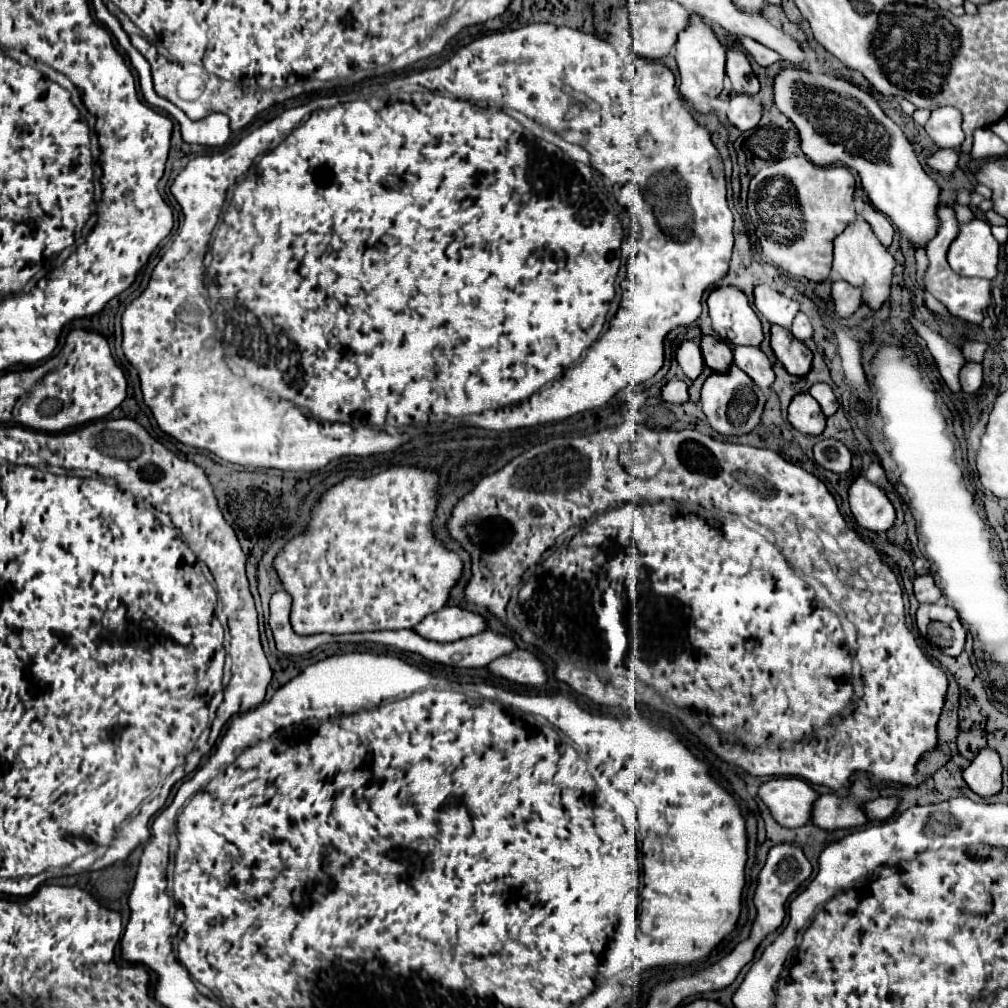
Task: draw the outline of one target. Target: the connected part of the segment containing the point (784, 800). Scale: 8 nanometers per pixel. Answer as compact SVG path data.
M778 777L778 779L770 779L766 783L762 783L758 787L758 797L764 801L764 805L768 807L770 815L774 817L774 821L786 829L794 829L794 827L802 827L810 821L810 811L812 811L812 803L816 801L816 793L814 789L798 779L798 777Z

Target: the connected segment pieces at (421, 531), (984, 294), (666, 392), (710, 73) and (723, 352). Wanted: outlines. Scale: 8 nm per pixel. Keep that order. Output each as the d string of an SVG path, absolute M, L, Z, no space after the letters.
M390 467L370 479L354 479L348 477L342 483L334 485L328 489L322 499L316 503L310 527L294 537L274 559L274 565L278 569L280 581L284 589L292 597L292 613L290 613L290 623L298 635L316 635L316 633L358 633L358 631L382 631L382 629L408 629L408 627L398 627L398 625L418 625L426 615L438 611L444 607L448 601L448 591L456 583L456 579L462 573L462 559L454 553L444 549L430 533L430 521L434 517L436 509L436 485L438 485L438 475L434 475L428 469L416 469L416 467Z
M944 205L938 209L938 231L934 235L934 239L930 239L930 245L926 245L926 255L928 255L928 269L922 277L922 285L926 289L930 289L930 293L948 309L950 315L968 321L972 325L980 325L984 319L984 309L988 307L990 301L990 281L988 279L970 279L970 277L962 277L954 271L950 271L950 265L946 261L946 251L950 247L950 243L954 241L954 237L958 235L958 221L954 217L954 211L950 205Z
M672 379L670 383L664 385L664 389L662 389L662 399L668 401L668 403L674 403L674 405L684 405L684 403L688 403L690 397L688 397L686 383L680 381L680 379Z
M690 15L690 25L678 35L676 43L676 63L680 71L680 95L682 99L698 113L708 115L710 113L710 101L720 95L724 89L724 61L726 51L720 45L718 37L714 35L712 27L704 23L700 17Z
M702 337L700 349L704 355L704 363L714 371L714 373L726 373L734 359L732 359L732 349L714 337Z

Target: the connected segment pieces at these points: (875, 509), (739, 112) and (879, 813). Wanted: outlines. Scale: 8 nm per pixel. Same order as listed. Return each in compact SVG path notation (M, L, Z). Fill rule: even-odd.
M864 475L856 477L848 489L850 511L860 527L884 533L894 525L894 507L880 487Z
M736 95L736 97L730 99L726 117L740 131L754 129L758 125L758 121L760 121L760 103L750 99L750 97Z
M878 797L878 799L866 801L866 803L864 803L864 811L866 811L868 821L884 821L884 819L888 819L888 817L894 813L896 805L898 805L896 799Z

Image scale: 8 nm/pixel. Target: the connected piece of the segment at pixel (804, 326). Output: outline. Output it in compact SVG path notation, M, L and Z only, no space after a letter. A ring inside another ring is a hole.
M798 313L798 315L796 315L790 331L792 331L792 335L794 335L798 341L808 341L808 339L812 339L812 325L810 325L810 321L808 321L808 317L806 317L804 313Z

